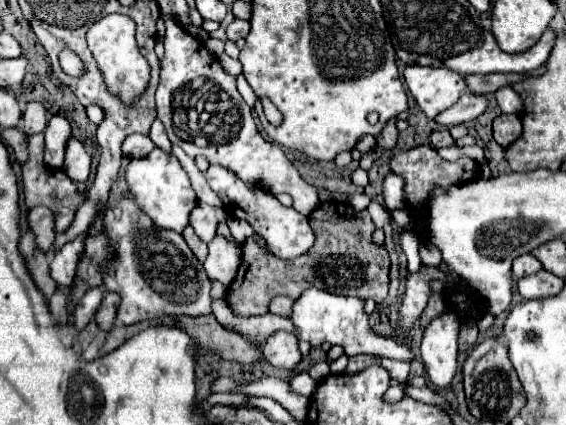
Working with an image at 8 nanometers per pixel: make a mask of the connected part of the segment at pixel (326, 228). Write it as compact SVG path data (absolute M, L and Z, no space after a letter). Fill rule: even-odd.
M328 200L322 202L308 218L310 226L316 230L316 242L310 252L302 254L302 258L280 260L266 252L256 238L248 238L242 244L242 264L228 292L228 306L236 316L250 318L266 314L274 296L282 294L296 300L310 286L340 296L360 296L364 300L372 298L374 302L382 302L386 298L390 258L382 246L376 246L370 240L376 226L368 210L356 212L350 204Z

